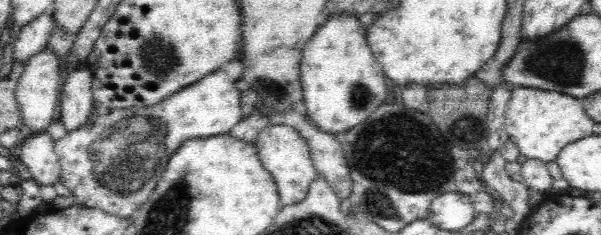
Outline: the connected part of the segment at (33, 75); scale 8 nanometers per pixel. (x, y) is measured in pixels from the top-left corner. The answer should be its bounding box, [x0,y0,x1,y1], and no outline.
[16,47,61,135]

